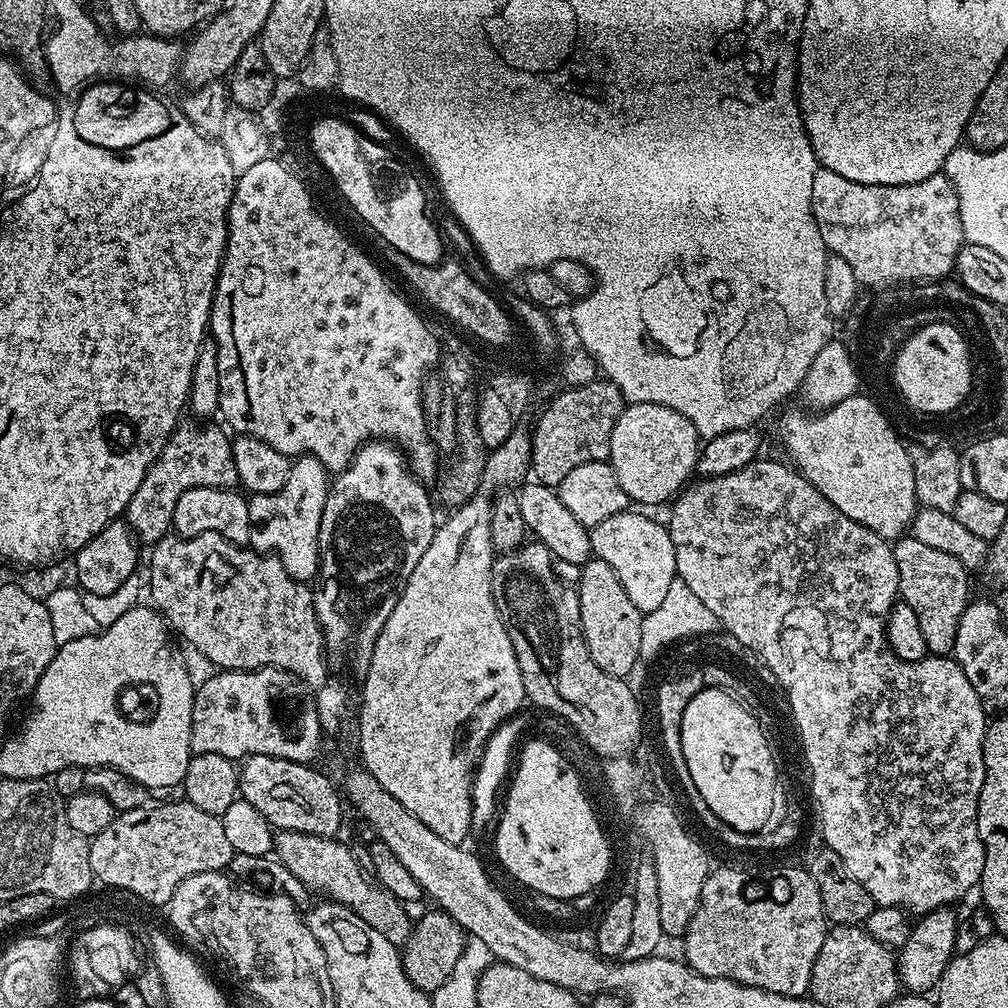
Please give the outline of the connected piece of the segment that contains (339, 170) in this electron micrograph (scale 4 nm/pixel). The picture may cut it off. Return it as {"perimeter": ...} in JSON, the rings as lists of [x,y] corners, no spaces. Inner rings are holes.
{"perimeter":[[[320,116],[314,122],[314,154],[319,167],[332,175],[336,188],[348,199],[348,204],[389,244],[392,252],[401,252],[406,258],[416,263],[434,264],[441,259],[442,236],[437,225],[432,225],[428,217],[428,204],[424,201],[424,188],[416,181],[412,172],[407,172],[394,157],[376,140],[368,136],[360,136],[360,132],[352,124],[339,120],[336,116]]]}

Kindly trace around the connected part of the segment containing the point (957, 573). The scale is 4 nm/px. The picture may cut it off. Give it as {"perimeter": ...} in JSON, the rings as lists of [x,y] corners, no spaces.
{"perimeter":[[[910,534],[895,541],[892,553],[900,579],[899,599],[908,604],[918,617],[918,627],[922,629],[922,638],[926,638],[929,653],[934,656],[948,656],[958,634],[958,622],[963,620],[964,610],[970,603],[969,569],[964,568],[954,554],[946,554],[946,550],[934,550],[925,546]]]}

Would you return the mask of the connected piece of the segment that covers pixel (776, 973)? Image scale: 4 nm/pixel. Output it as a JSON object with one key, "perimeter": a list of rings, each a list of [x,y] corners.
{"perimeter":[[[716,868],[709,871],[706,882],[702,886],[700,895],[700,905],[690,918],[688,929],[684,931],[682,943],[684,943],[683,959],[689,968],[693,968],[698,974],[709,976],[710,978],[722,978],[723,980],[732,980],[736,984],[745,984],[751,988],[761,988],[774,994],[783,996],[803,997],[812,986],[812,971],[814,970],[814,958],[818,958],[818,950],[822,950],[822,942],[826,931],[826,921],[824,911],[822,910],[822,898],[818,898],[818,886],[809,883],[808,877],[801,875],[800,872],[785,871],[767,873],[763,878],[758,876],[758,868]]]}

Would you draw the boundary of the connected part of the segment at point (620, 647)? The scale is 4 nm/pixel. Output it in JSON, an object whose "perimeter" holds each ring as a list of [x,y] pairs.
{"perimeter":[[[593,558],[579,569],[580,584],[576,597],[580,599],[580,629],[590,658],[606,674],[629,676],[641,663],[643,615],[626,594],[618,574],[604,560]]]}

